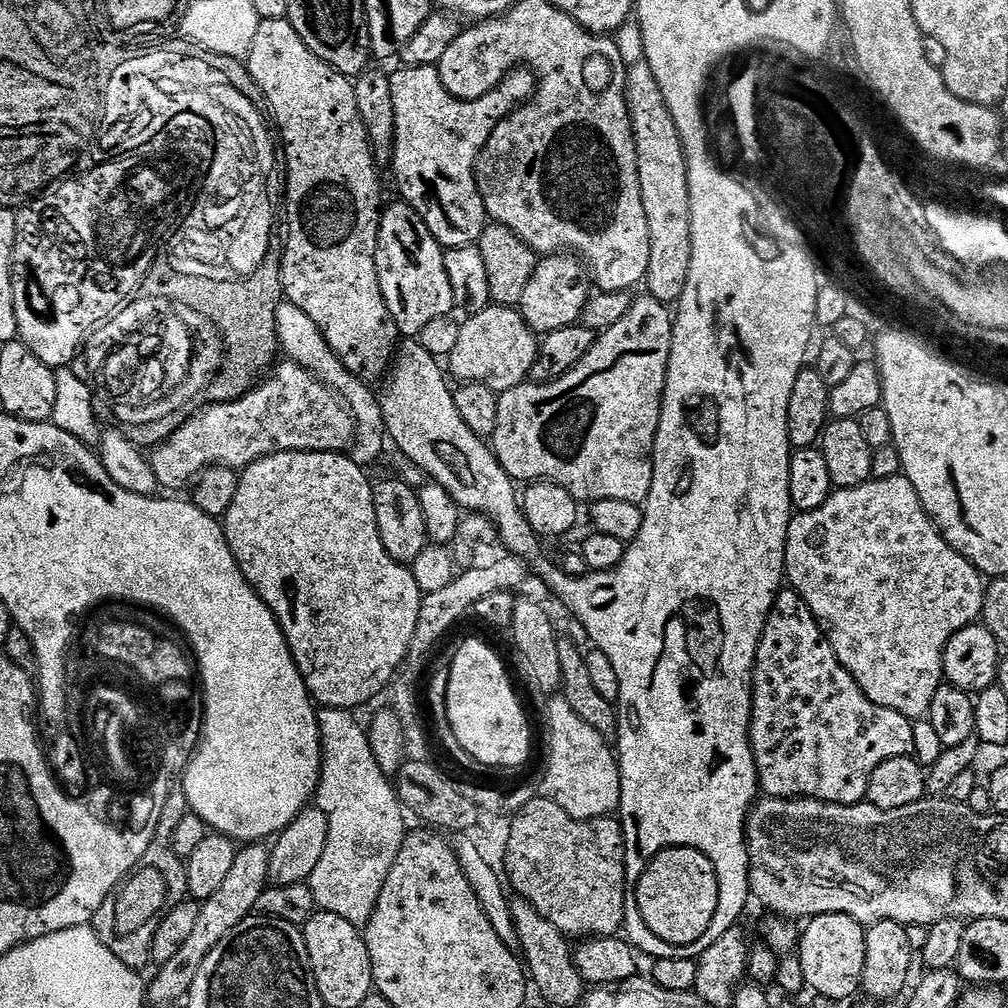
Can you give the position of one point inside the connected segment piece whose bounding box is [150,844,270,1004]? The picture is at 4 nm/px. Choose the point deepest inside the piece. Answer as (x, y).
(227, 908)

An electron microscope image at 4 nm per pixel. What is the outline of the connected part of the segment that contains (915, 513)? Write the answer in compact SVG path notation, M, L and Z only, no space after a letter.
M903 474L888 476L885 480L873 478L867 484L857 488L842 488L833 491L828 503L823 504L817 512L802 512L793 515L785 552L785 566L787 583L792 583L789 585L808 603L820 627L823 628L825 636L832 643L836 657L840 659L844 669L856 679L858 686L866 694L866 698L870 698L870 702L883 708L898 710L898 714L908 717L913 722L919 721L919 716L927 717L932 711L934 698L942 688L944 647L956 632L961 632L963 628L981 619L986 603L986 596L984 596L986 580L965 556L955 552L946 543L939 528L933 524L931 516L924 508L924 503L918 498L918 492L914 490L912 483Z

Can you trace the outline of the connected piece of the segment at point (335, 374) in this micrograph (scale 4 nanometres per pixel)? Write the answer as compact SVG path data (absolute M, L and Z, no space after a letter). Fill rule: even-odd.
M281 301L276 307L276 320L278 324L278 343L283 355L291 363L302 365L311 374L319 377L332 391L345 402L357 424L358 448L360 444L361 465L376 461L387 445L388 435L384 422L384 411L381 409L379 397L374 397L371 388L365 381L353 375L351 371L333 353L320 332L320 327L300 307L294 307L291 301Z

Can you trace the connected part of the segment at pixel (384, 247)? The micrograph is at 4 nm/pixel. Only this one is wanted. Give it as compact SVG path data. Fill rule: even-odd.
M397 202L383 209L382 219L378 225L380 229L379 251L382 255L378 260L380 269L380 284L384 287L384 296L388 299L388 309L400 327L401 333L408 338L419 334L428 322L432 319L447 317L452 311L452 304L457 303L455 292L452 291L452 284L448 281L448 273L444 270L446 259L445 249L436 241L434 234L422 222L422 218L412 207L403 202Z

